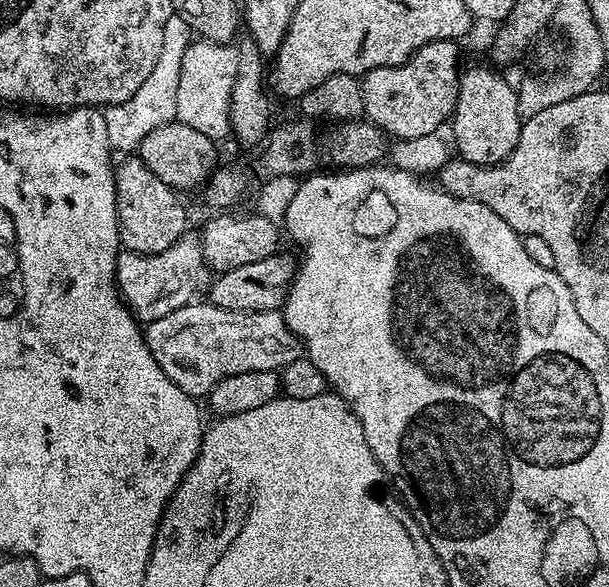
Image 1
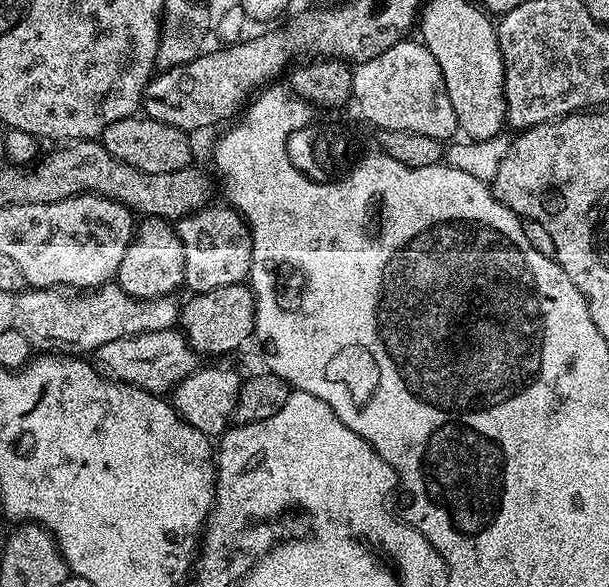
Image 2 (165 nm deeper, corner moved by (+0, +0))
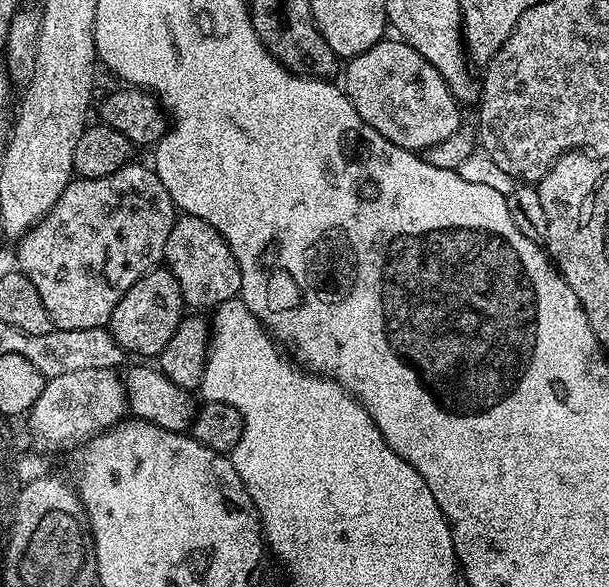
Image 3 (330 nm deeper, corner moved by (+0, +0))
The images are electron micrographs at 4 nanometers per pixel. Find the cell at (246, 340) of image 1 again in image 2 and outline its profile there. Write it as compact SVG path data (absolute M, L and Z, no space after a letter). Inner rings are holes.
M176 328L154 330L146 334L118 338L114 342L106 342L106 346L98 346L94 353L94 363L103 375L157 394L167 393L175 388L178 382L182 382L182 378L186 378L191 372L196 371L198 367L196 360L198 360L198 353L188 345L188 337L184 335L183 331Z

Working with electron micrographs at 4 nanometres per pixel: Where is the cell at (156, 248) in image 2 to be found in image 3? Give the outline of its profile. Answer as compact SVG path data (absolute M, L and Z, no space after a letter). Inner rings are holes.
M157 266L143 276L114 306L114 314L110 321L110 331L114 339L124 347L125 353L136 356L159 357L160 351L170 342L174 330L178 330L186 305L182 298L182 290L178 286L178 278L169 272L167 267Z

